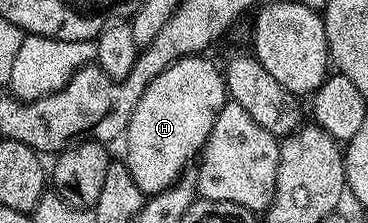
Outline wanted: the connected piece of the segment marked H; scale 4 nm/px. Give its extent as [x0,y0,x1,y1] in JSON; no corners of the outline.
[124,55,228,196]

